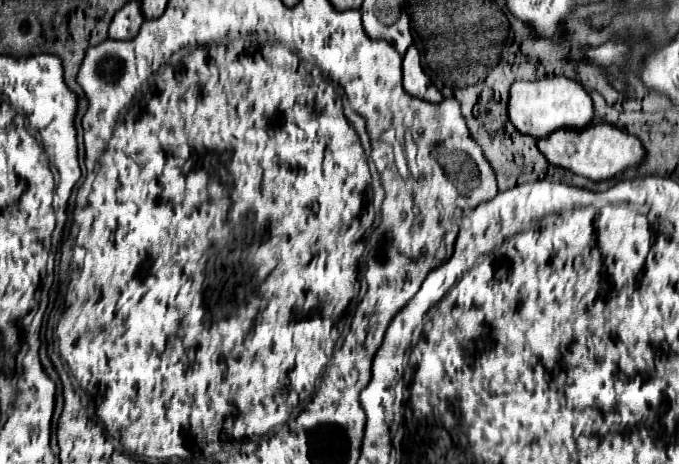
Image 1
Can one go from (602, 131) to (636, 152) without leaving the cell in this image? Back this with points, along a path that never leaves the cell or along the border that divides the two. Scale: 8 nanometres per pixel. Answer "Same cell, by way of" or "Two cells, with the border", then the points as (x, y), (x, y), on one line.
Same cell, by way of (615, 152)

